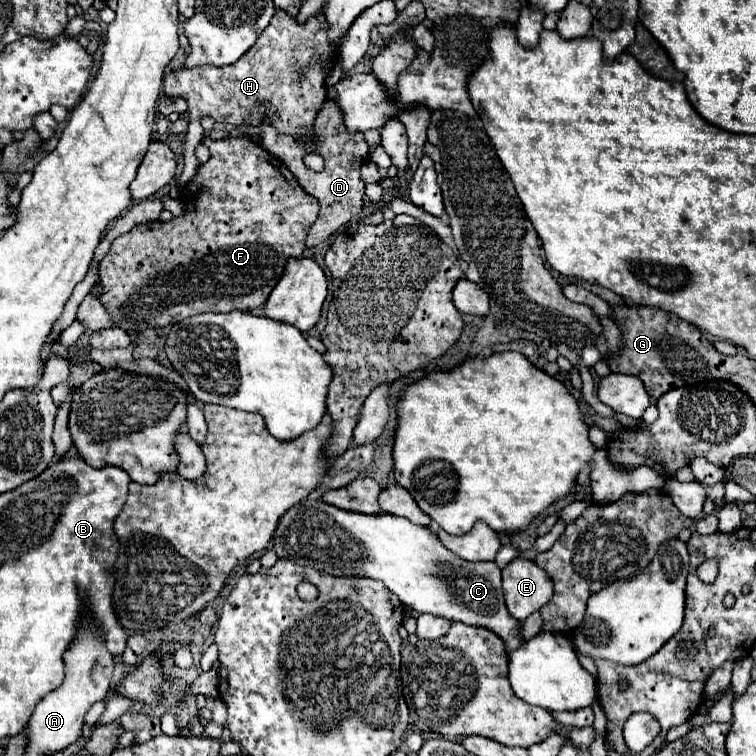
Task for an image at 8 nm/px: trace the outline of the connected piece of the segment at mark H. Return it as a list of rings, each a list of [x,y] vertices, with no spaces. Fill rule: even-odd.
[[[276,12],[262,38],[236,64],[226,68],[194,66],[170,72],[164,80],[164,90],[168,96],[186,98],[190,120],[210,116],[218,124],[230,126],[262,126],[268,122],[282,136],[314,140],[314,118],[328,98],[322,60],[336,52],[326,40],[326,30],[322,12],[306,24],[296,24],[286,12]],[[298,68],[306,68],[300,78],[296,76]]]

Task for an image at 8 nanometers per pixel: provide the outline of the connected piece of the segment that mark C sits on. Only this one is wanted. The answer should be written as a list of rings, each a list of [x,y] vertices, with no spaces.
[[[330,504],[316,506],[316,512],[310,508],[308,514],[300,506],[294,506],[278,522],[274,550],[280,558],[290,558],[296,564],[314,566],[334,576],[366,576],[380,580],[404,606],[418,614],[434,614],[466,626],[488,628],[502,638],[508,652],[520,648],[524,642],[522,622],[514,620],[506,610],[496,562],[466,562],[444,548],[434,532],[406,518],[390,514],[362,516],[342,512]]]

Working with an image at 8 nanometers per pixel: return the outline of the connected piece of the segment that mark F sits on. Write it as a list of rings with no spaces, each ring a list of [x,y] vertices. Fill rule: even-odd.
[[[206,138],[206,142],[212,156],[198,168],[198,174],[186,186],[186,194],[180,198],[186,208],[184,216],[170,222],[134,226],[114,240],[100,264],[100,284],[104,286],[100,302],[114,324],[130,334],[170,326],[202,312],[222,314],[262,308],[278,284],[288,258],[300,258],[306,248],[304,240],[318,216],[320,204],[300,188],[292,172],[248,138]]]

